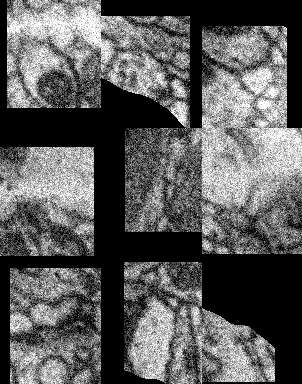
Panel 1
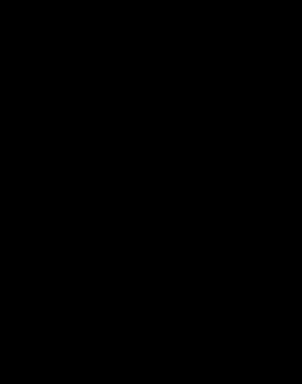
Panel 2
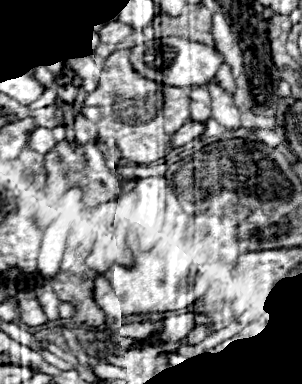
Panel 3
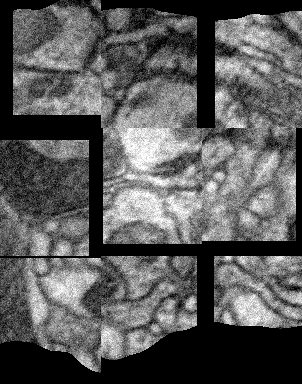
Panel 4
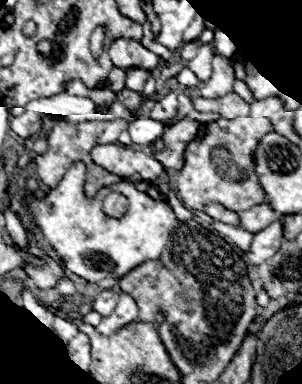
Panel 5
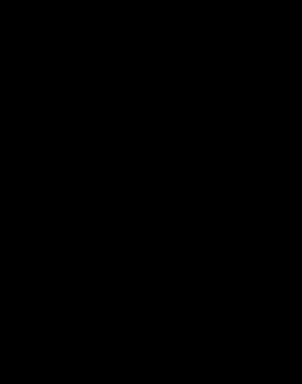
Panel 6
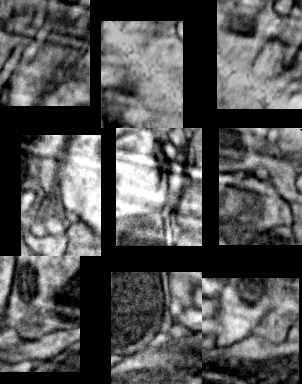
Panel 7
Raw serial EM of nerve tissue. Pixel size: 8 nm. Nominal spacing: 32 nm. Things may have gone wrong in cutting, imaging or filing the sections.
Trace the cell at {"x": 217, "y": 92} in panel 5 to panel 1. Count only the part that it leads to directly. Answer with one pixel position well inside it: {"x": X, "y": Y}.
{"x": 185, "y": 62}

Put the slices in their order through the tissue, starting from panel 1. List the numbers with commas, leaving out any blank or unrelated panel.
1, 7, 4, 3, 5

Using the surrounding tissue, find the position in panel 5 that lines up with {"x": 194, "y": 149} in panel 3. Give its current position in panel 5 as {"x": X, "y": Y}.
{"x": 218, "y": 233}

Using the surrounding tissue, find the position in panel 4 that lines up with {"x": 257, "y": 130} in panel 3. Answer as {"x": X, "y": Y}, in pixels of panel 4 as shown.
{"x": 13, "y": 213}

